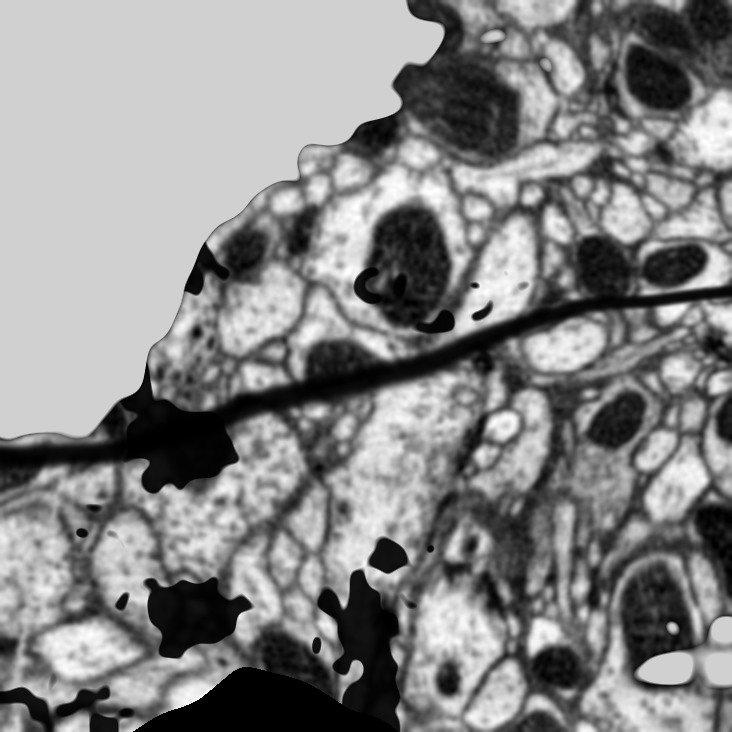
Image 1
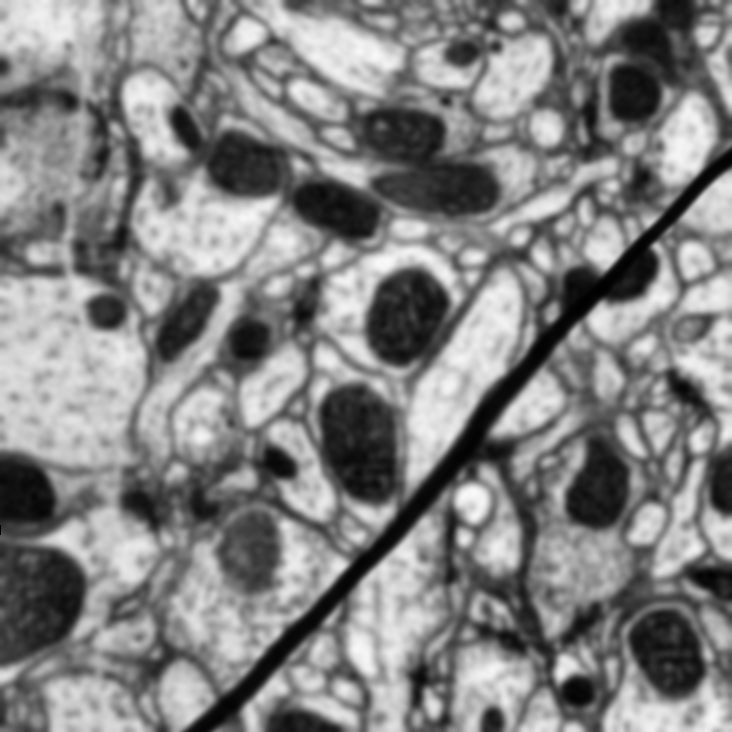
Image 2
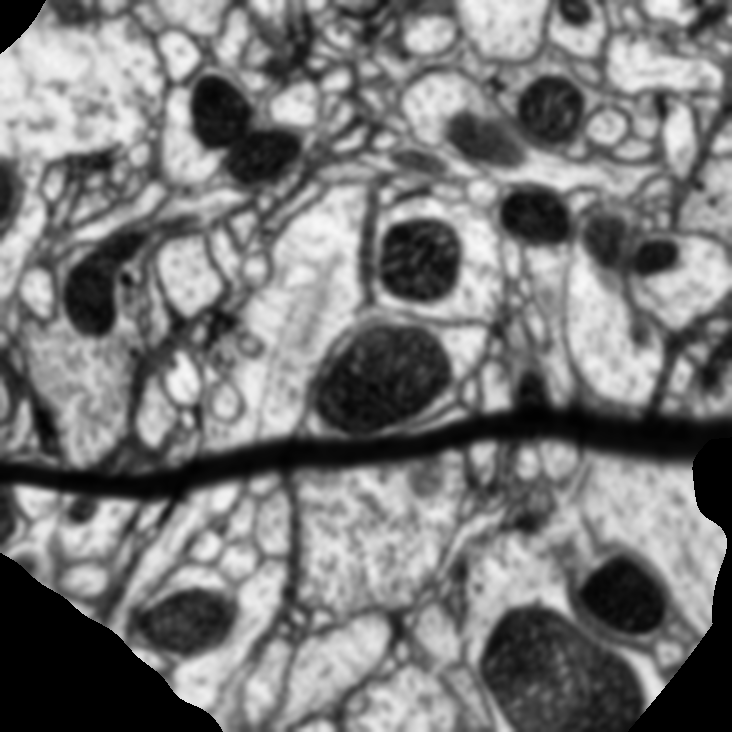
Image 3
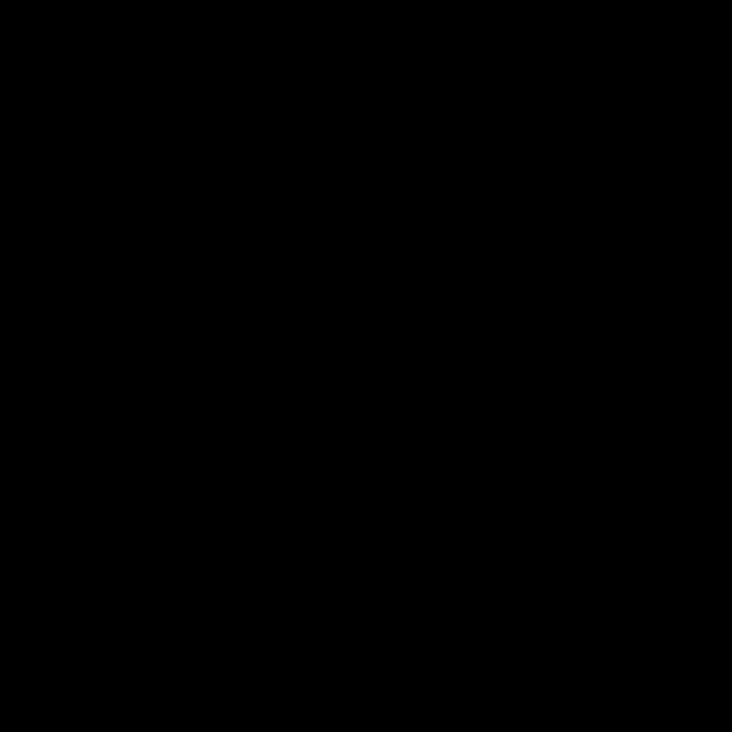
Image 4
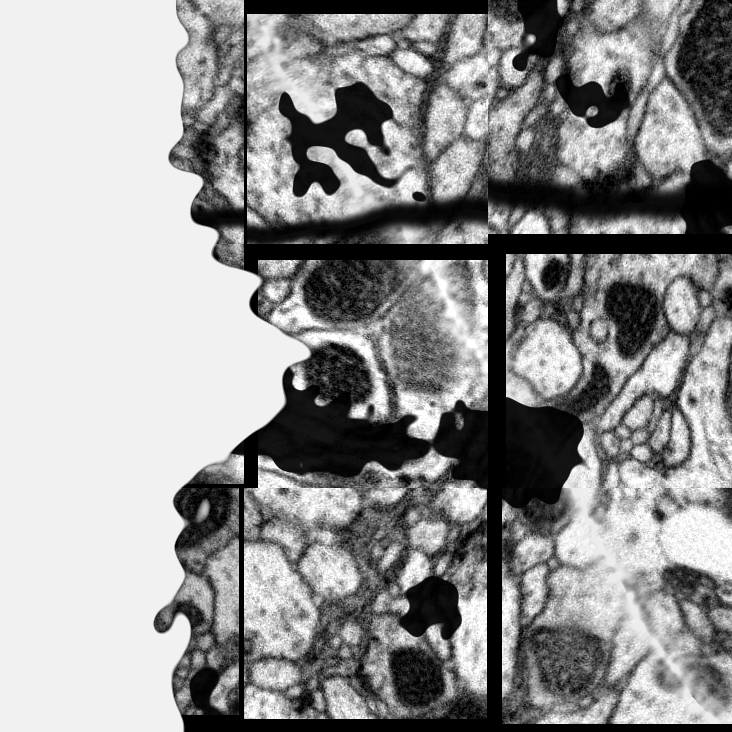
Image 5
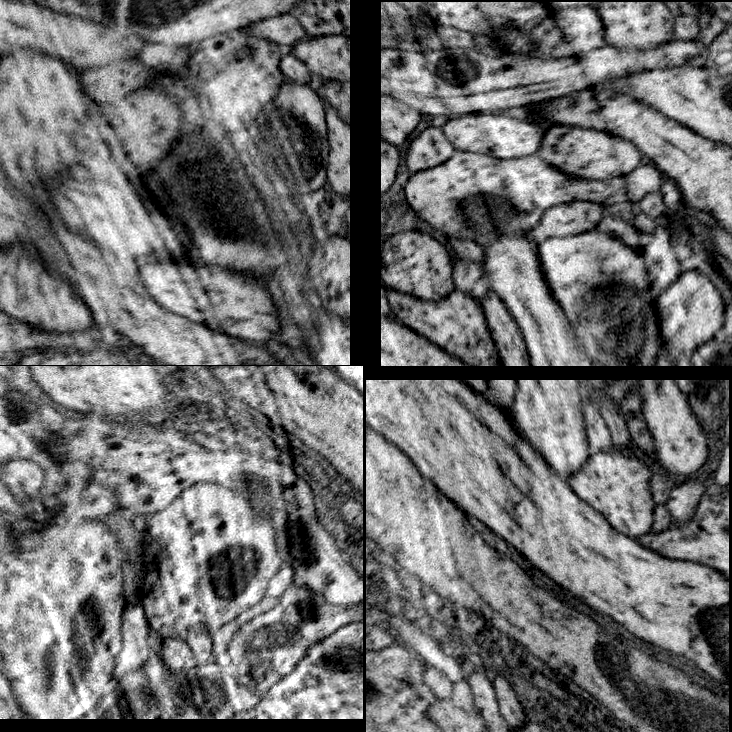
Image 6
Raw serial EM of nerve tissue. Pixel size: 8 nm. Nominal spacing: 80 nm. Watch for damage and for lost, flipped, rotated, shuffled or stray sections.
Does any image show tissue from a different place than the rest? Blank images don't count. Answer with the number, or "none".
6

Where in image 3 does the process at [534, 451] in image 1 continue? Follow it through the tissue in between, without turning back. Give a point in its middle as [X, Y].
[152, 415]

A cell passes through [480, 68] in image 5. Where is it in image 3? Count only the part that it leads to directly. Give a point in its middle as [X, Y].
[235, 561]

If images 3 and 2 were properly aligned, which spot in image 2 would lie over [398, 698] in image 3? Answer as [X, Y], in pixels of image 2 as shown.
[119, 718]

